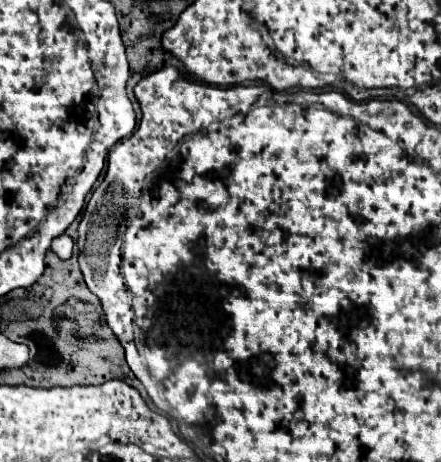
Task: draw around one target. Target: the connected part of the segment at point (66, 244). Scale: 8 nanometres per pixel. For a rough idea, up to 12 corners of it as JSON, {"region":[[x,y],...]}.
{"region":[[64,232],[52,240],[52,250],[68,260],[74,240]]}

